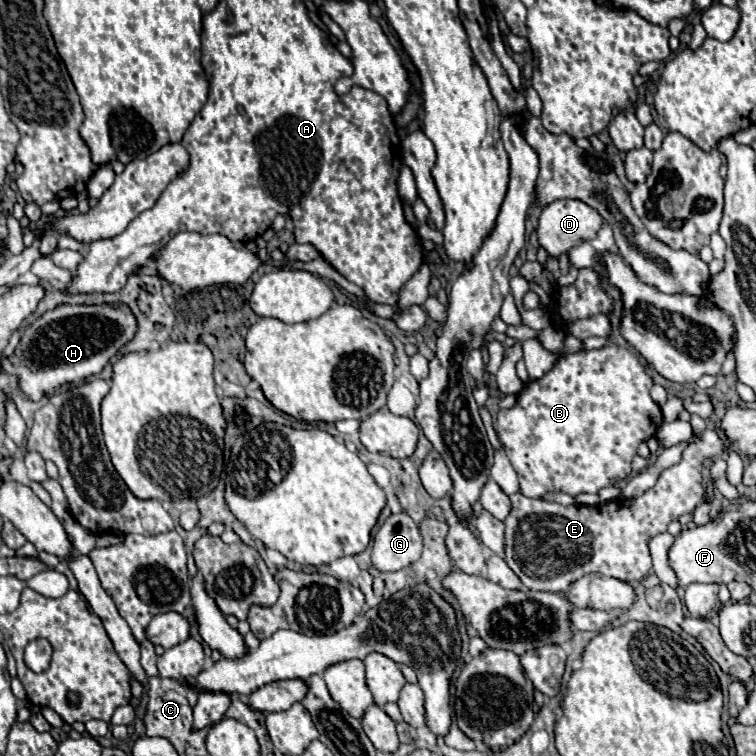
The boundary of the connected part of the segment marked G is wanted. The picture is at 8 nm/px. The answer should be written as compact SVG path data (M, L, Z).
M400 512L392 514L374 534L372 566L382 572L396 572L414 564L422 554L422 536L414 520Z

